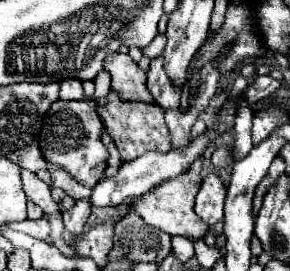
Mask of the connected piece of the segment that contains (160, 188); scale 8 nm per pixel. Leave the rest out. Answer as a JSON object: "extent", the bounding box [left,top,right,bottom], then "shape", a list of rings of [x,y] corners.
{"extent":[128,157,208,239],"shape":[[[202,157],[192,165],[192,171],[182,173],[174,179],[162,181],[160,185],[156,185],[154,189],[144,193],[142,197],[134,199],[134,203],[128,207],[128,211],[138,213],[144,219],[146,225],[150,225],[154,229],[160,229],[168,235],[186,235],[190,239],[202,237],[208,227],[194,213],[194,193],[198,193],[198,185],[200,185],[200,169],[202,169]]]}

